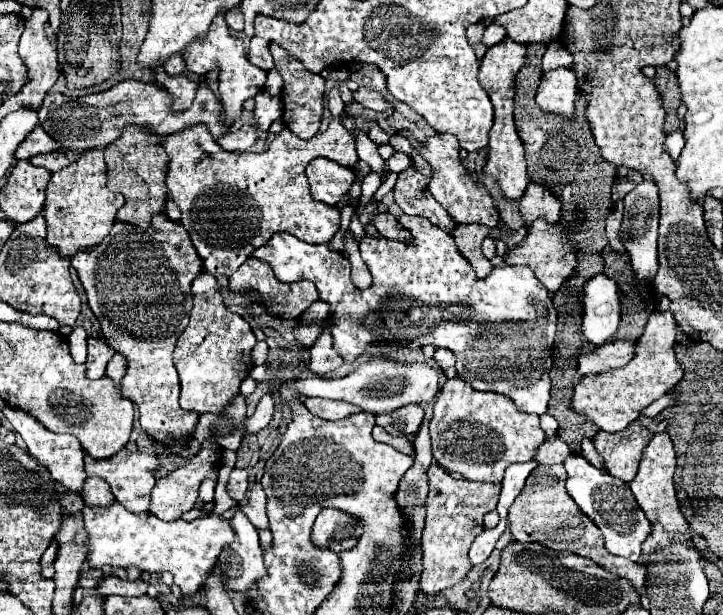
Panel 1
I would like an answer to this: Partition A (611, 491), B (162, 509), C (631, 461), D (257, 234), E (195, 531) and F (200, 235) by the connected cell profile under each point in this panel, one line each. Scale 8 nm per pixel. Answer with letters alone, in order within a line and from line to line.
A
B
C
D F
E

